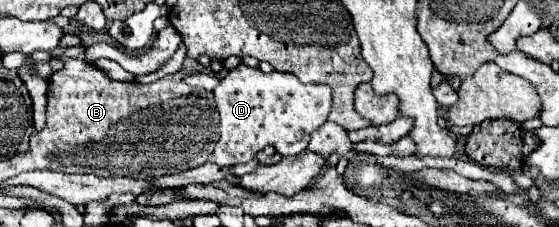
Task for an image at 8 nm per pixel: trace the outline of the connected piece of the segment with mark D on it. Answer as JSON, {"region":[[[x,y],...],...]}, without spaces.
{"region":[[[239,65],[233,71],[229,71],[221,83],[213,91],[217,101],[217,111],[221,115],[221,139],[215,145],[213,157],[215,161],[249,161],[267,145],[273,145],[283,157],[287,155],[299,155],[305,151],[309,143],[309,135],[321,127],[329,113],[331,113],[331,91],[329,87],[321,85],[303,85],[299,79],[293,79],[293,75],[285,75],[279,71],[263,73],[261,69],[251,69],[247,65]]]}

